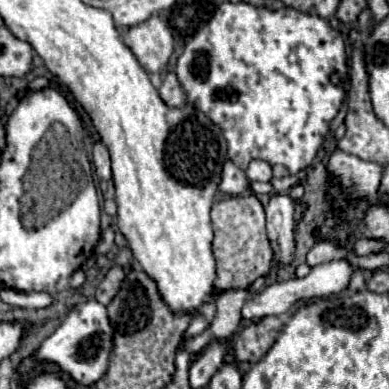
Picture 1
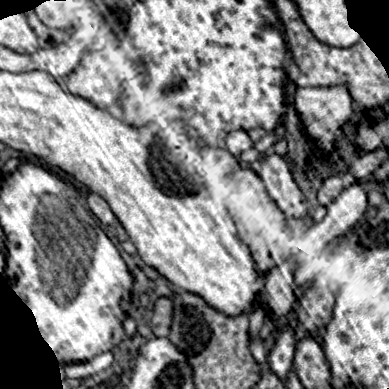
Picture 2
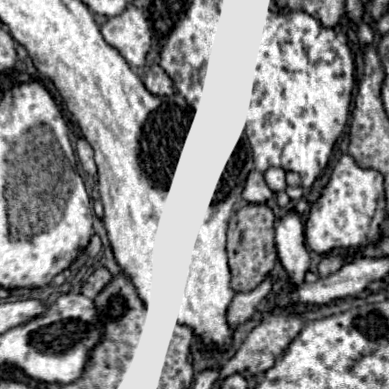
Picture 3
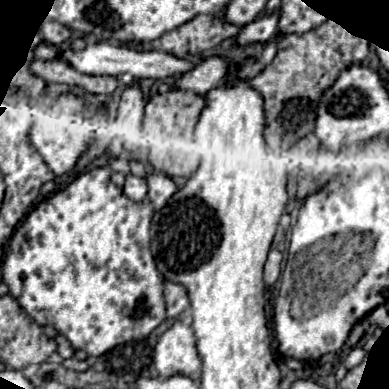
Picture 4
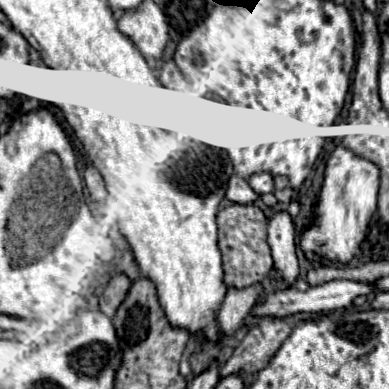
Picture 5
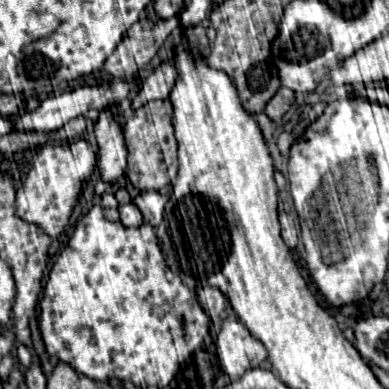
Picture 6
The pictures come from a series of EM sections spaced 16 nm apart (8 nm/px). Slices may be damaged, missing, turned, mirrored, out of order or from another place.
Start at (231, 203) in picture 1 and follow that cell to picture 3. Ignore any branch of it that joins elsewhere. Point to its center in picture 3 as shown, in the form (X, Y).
(251, 229)

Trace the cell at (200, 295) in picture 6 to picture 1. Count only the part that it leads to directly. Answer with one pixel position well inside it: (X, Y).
(171, 92)

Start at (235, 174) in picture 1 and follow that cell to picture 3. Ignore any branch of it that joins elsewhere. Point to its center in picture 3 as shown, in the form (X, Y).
(254, 190)

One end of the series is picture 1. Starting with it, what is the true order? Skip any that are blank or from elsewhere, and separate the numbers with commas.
1, 2, 4, 5, 6, 3

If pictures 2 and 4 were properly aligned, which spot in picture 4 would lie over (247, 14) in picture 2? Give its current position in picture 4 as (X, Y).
(29, 260)

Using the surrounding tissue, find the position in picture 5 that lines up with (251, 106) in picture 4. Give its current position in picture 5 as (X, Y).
(178, 305)

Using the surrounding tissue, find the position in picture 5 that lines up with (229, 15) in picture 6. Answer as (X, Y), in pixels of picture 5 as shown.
(167, 388)

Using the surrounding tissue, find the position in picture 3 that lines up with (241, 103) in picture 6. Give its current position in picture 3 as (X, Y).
(132, 281)

